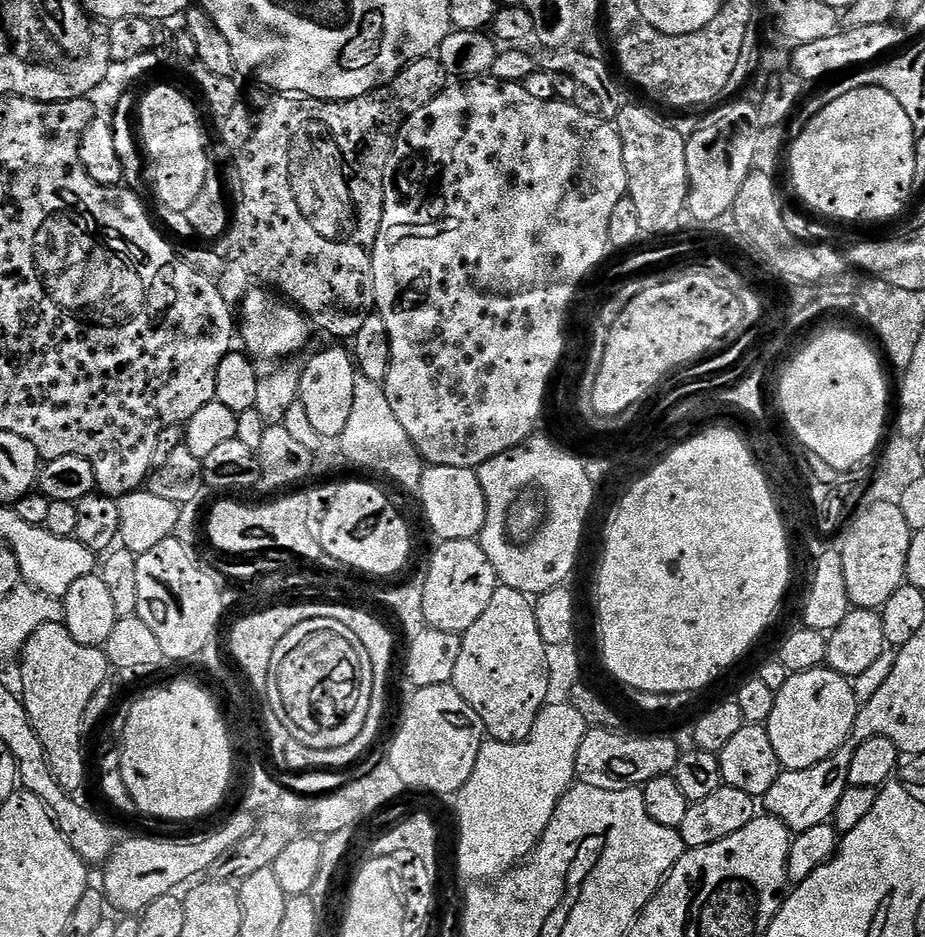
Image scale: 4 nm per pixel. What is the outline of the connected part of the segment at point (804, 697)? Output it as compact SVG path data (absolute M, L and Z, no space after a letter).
M827 666L789 675L785 686L776 694L774 714L770 714L766 725L770 742L774 742L774 754L778 754L785 769L813 768L818 762L833 756L843 744L849 743L857 711L856 690L849 677L833 672Z

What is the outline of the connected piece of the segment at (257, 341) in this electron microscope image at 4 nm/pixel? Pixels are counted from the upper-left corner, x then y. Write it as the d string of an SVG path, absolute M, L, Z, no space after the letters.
M260 286L249 287L248 293L238 305L239 339L244 339L243 347L247 355L257 361L280 362L285 358L292 358L288 356L300 351L307 342L308 328L310 329L309 321L299 308Z

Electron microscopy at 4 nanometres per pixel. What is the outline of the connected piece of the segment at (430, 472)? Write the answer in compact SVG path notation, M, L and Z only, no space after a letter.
M462 466L425 467L420 486L420 508L424 511L424 520L432 527L432 532L441 541L476 540L486 522L486 502L480 481L479 471Z

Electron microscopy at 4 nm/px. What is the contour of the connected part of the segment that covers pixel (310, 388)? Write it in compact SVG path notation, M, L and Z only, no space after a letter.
M344 346L336 347L340 348L324 348L321 352L314 353L305 362L304 368L299 369L298 403L305 408L306 419L324 442L339 441L341 434L346 430L350 422L350 410L354 406L354 382L358 375L351 351Z

